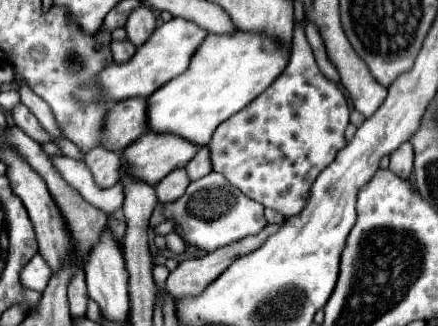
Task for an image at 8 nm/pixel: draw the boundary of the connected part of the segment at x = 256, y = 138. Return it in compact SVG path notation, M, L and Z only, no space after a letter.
M297 22L289 65L245 111L217 127L209 145L209 159L213 171L221 173L233 187L289 219L305 209L315 177L347 145L343 135L347 125L347 99L339 85L319 71L304 28Z

